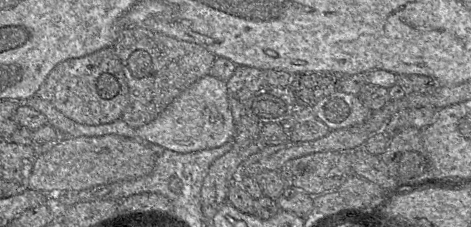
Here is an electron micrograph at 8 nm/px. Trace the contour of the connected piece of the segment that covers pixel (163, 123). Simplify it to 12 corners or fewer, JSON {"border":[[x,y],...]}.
{"border":[[205,75],[137,139],[177,153],[233,139],[226,82]]}

